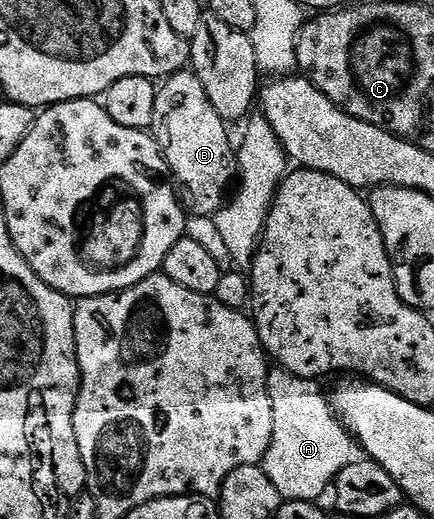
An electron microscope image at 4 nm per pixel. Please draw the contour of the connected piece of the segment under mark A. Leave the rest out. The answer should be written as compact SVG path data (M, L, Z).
M279 367L268 374L268 390L274 407L274 435L262 467L284 501L319 502L319 497L333 488L336 477L346 466L366 457L355 437L336 416L329 394L324 394L320 385L319 380L299 377Z

